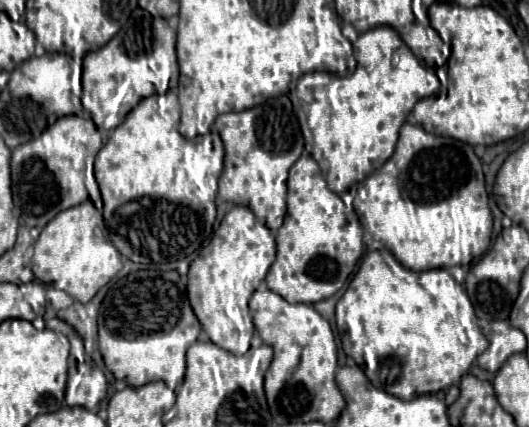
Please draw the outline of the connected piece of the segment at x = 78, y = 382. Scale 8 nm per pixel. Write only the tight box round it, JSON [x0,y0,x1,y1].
[65,355,106,409]

